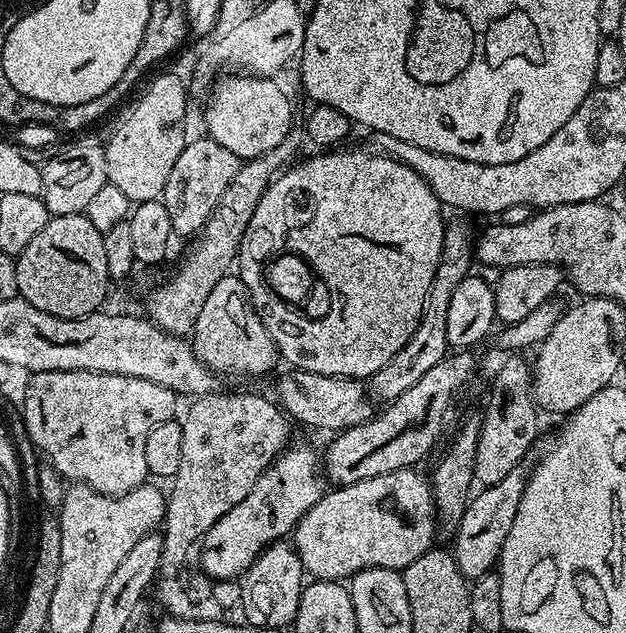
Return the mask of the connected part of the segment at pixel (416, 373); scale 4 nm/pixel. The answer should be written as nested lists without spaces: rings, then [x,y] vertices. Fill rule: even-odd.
[[[456,217],[453,223],[451,220],[444,228],[440,264],[438,269],[434,269],[434,281],[430,281],[430,289],[426,293],[420,324],[414,329],[406,345],[402,345],[402,349],[398,349],[398,353],[394,353],[394,357],[390,357],[386,365],[382,365],[382,369],[378,369],[366,380],[366,390],[377,404],[387,405],[402,397],[406,389],[411,389],[429,369],[434,369],[434,365],[438,365],[438,361],[449,354],[446,316],[450,310],[450,297],[473,270],[472,263],[474,264],[474,231],[472,235],[471,225],[460,219],[463,218]]]

